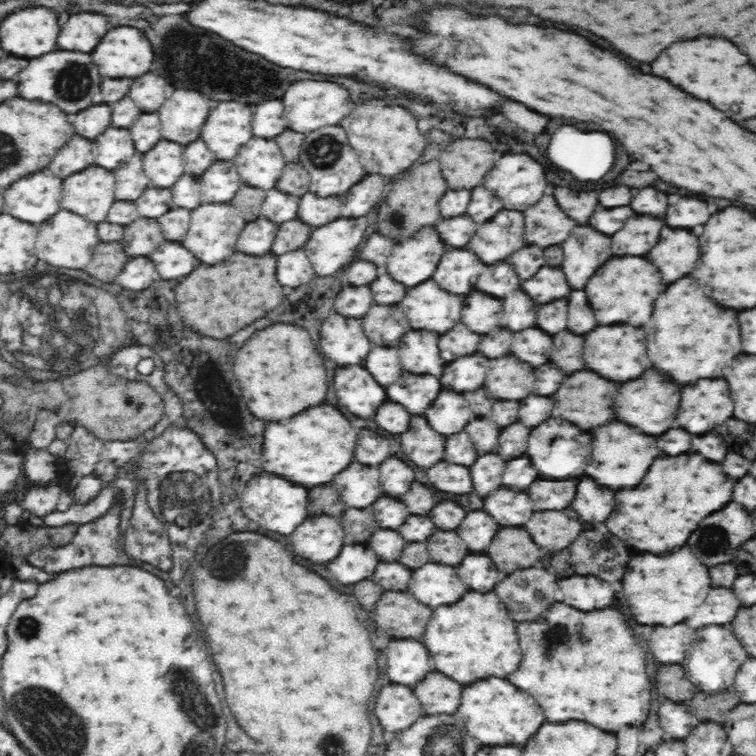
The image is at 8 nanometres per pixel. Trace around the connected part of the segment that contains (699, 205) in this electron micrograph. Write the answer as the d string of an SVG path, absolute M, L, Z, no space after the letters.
M678 198L678 202L670 204L666 210L666 224L674 230L678 228L694 228L704 224L710 218L706 204L694 198Z

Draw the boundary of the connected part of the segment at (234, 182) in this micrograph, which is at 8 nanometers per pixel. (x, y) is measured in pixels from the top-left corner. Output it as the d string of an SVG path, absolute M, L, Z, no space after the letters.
M216 162L202 176L202 202L228 202L234 198L242 180L234 162Z

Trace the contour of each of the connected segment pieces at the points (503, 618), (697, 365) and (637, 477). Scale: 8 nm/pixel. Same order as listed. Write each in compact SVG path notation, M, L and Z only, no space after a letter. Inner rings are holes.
M466 592L456 604L436 608L426 626L422 642L428 648L436 670L458 684L472 684L490 676L506 678L520 664L516 624L510 620L506 606L502 606L494 592Z
M680 278L672 282L656 300L656 310L652 316L652 324L648 330L654 330L652 336L646 338L648 344L648 356L658 366L658 370L664 370L674 382L690 384L700 378L720 378L724 374L726 364L742 352L740 346L740 328L738 328L738 310L728 310L720 308L712 298L708 298L702 288L696 284L694 278Z
M620 422L602 424L592 430L592 456L596 456L598 462L590 464L586 468L586 474L592 474L600 486L610 486L612 490L636 486L642 482L642 476L648 472L648 468L652 464L652 462L644 462L646 458L652 458L650 450L656 450L656 458L658 458L660 450L656 448L656 440L652 436L640 434L632 426L620 424ZM630 454L634 454L632 458L638 458L638 460L634 460L632 466L630 466Z

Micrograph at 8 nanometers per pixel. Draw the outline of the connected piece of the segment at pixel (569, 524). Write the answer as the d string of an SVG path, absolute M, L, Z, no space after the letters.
M548 510L534 512L532 518L524 524L532 540L546 548L548 552L558 552L570 546L582 532L582 524L574 510Z

